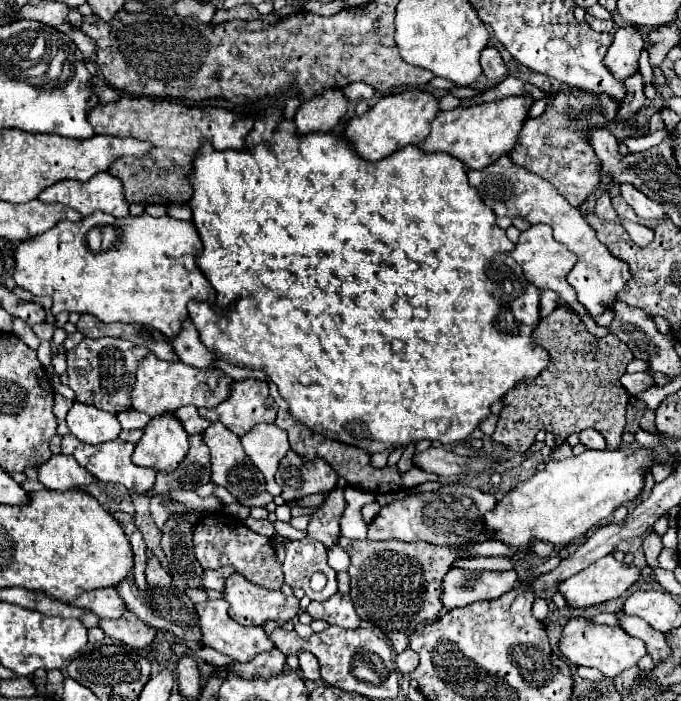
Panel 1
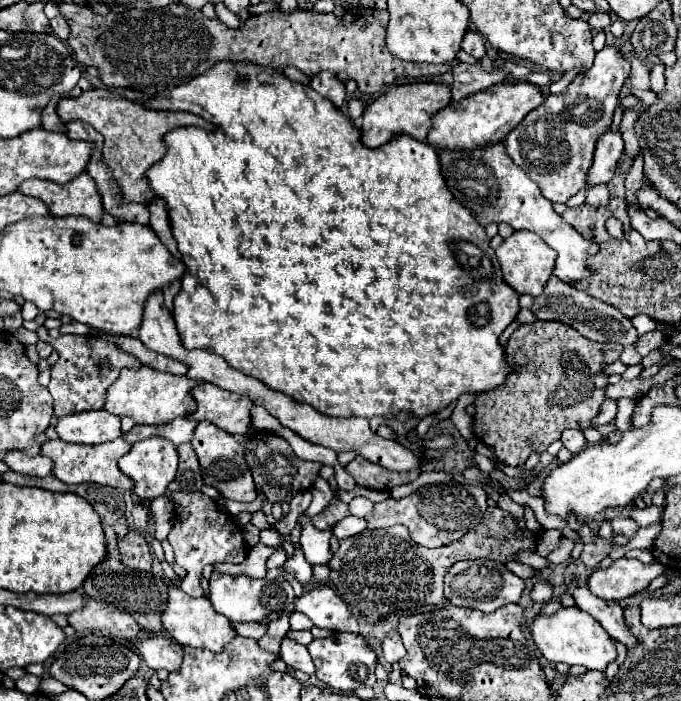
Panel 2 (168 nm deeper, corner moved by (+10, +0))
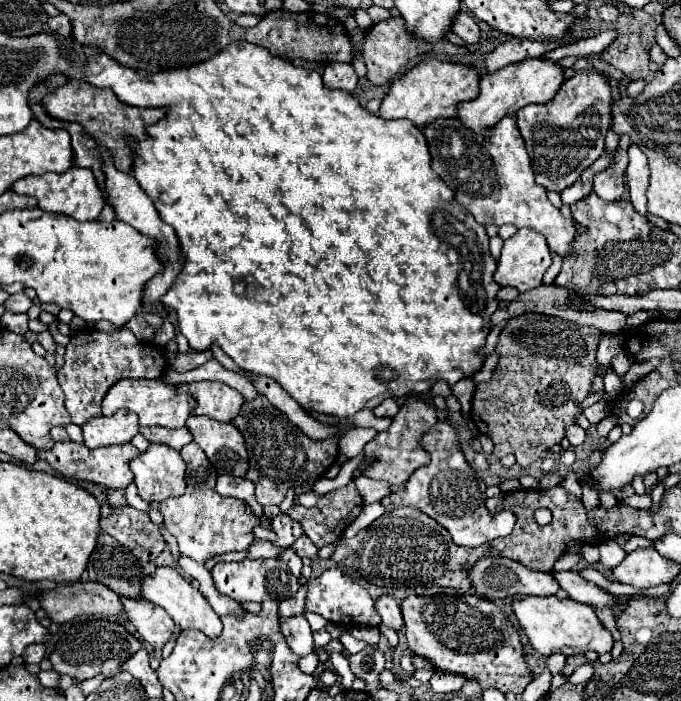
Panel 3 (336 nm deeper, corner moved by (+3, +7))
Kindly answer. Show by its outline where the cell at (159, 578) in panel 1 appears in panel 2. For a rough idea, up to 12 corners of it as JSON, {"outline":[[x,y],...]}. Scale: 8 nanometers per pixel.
{"outline":[[140,530],[118,538],[122,564],[150,570],[152,552]]}

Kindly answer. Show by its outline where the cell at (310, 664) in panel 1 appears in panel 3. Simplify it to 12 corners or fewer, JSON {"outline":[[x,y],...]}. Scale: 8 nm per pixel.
{"outline":[[303,615],[281,621],[291,651],[313,653],[315,643]]}

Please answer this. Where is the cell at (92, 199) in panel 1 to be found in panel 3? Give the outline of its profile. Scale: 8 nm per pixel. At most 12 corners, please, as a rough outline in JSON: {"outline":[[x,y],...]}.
{"outline":[[91,169],[23,177],[11,191],[43,211],[95,221],[105,195]]}

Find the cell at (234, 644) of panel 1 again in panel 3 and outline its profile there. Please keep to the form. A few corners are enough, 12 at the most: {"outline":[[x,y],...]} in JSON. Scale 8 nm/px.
{"outline":[[159,567],[141,595],[181,629],[221,635],[219,615],[173,567]]}

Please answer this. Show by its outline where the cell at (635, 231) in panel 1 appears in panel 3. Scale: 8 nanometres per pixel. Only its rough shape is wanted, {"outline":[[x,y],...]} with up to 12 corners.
{"outline":[[623,135],[615,165],[599,173],[593,191],[605,201],[621,199],[625,191],[630,138]]}

